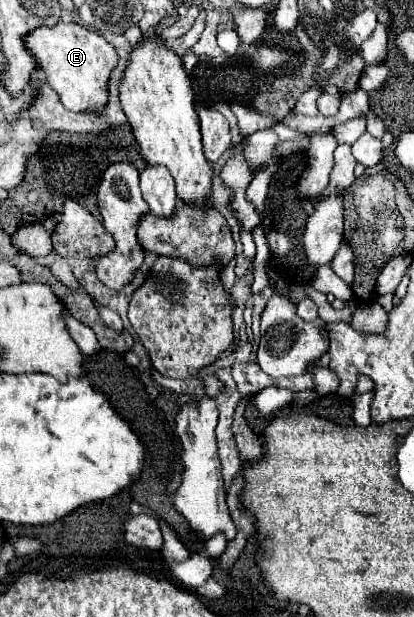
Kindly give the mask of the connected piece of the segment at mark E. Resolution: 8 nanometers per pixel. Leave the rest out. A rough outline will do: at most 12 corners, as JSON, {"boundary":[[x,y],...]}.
{"boundary":[[59,21],[25,41],[75,113],[101,113],[117,49]]}

